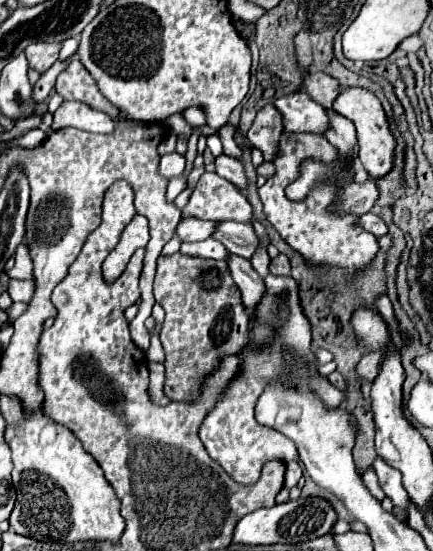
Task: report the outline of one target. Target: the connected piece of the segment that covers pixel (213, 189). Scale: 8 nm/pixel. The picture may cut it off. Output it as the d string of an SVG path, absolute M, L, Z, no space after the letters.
M204 173L192 193L192 199L182 209L182 219L186 217L250 223L252 205L230 181L216 173Z

